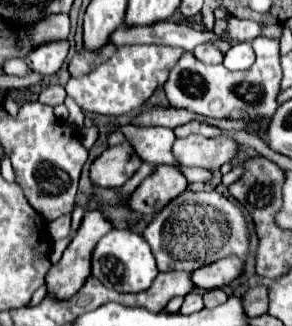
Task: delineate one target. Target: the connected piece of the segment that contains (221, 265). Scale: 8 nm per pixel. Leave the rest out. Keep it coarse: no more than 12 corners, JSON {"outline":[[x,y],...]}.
{"outline":[[227,256],[195,270],[195,286],[223,288],[239,278],[245,266]]}

